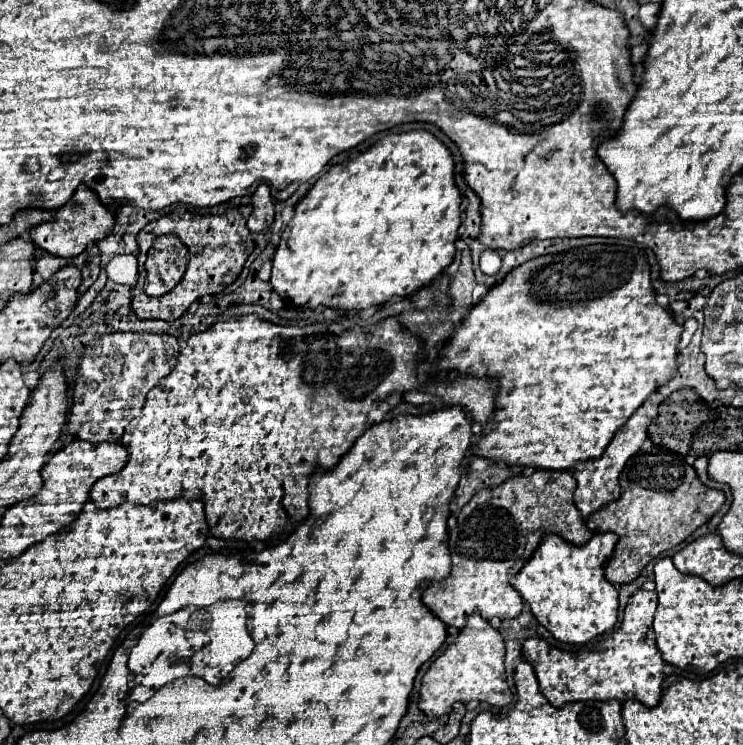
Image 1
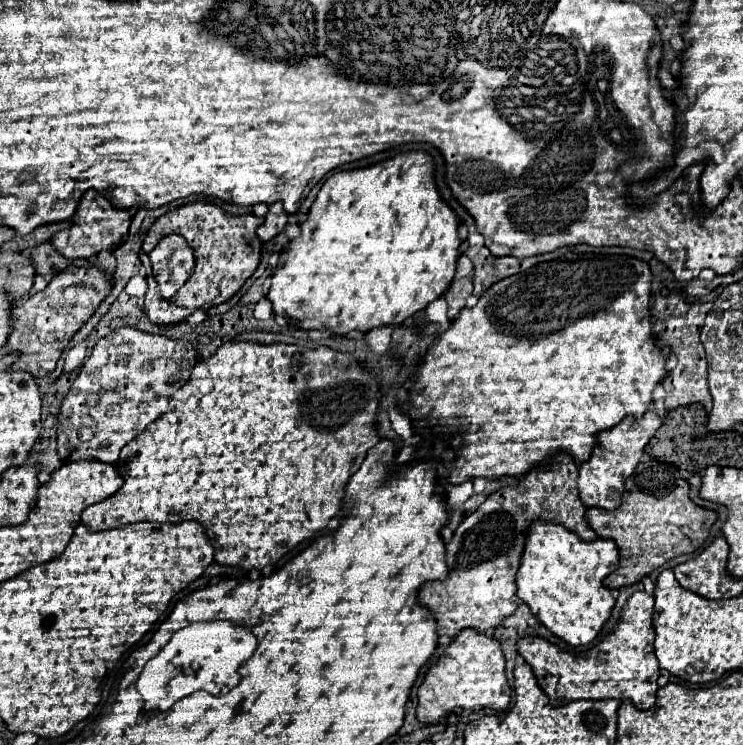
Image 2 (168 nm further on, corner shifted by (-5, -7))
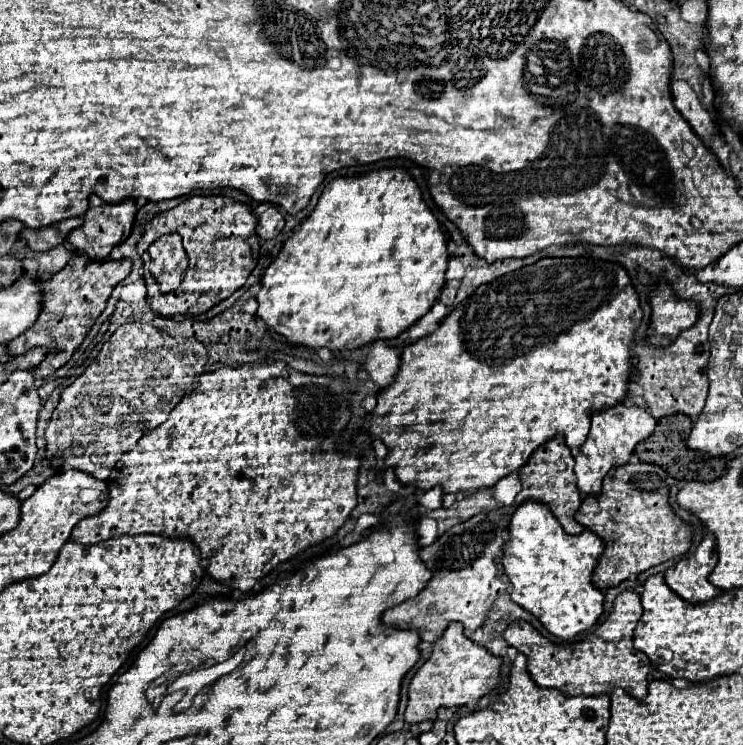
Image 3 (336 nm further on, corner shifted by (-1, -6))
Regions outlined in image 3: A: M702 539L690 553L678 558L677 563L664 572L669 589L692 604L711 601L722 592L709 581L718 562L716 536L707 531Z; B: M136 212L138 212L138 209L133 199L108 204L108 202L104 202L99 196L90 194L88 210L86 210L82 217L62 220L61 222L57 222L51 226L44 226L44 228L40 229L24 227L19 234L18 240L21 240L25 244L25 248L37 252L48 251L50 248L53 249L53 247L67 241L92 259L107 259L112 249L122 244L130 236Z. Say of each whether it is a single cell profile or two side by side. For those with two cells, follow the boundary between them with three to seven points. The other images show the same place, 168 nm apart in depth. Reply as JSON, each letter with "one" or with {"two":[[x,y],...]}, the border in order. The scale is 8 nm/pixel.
{"A":"one","B":{"two":[[82,216],[81,224],[67,235],[66,240]]}}

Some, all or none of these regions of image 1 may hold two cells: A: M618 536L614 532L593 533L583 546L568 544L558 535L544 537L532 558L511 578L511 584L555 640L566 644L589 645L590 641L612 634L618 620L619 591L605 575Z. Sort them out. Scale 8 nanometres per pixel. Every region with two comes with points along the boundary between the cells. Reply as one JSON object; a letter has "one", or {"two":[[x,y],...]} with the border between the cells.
{"A":"one"}

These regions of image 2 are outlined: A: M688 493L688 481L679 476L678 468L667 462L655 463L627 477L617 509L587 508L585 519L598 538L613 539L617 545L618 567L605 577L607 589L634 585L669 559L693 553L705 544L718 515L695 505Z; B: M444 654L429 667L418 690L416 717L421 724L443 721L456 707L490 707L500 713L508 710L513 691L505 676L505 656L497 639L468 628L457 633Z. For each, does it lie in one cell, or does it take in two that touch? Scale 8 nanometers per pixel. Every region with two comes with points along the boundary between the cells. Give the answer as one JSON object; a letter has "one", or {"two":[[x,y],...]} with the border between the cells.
{"A":"one","B":"one"}

